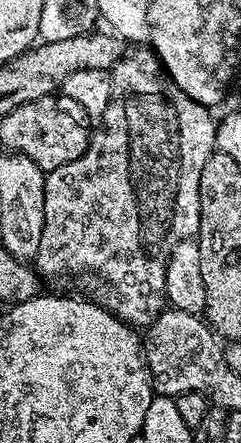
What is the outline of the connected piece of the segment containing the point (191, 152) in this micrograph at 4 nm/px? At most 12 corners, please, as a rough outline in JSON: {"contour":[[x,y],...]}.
{"contour":[[151,51],[110,70],[108,135],[45,176],[41,278],[166,308],[200,232],[209,106]]}

